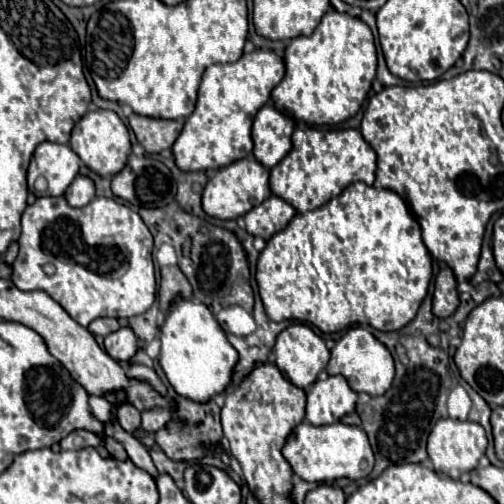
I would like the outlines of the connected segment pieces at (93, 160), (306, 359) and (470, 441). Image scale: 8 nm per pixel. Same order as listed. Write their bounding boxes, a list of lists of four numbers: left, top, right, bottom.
[[71,111,131,175],[273,323,329,389],[427,419,487,479]]

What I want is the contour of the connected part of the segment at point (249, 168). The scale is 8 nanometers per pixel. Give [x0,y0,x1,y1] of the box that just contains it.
[203,157,271,219]

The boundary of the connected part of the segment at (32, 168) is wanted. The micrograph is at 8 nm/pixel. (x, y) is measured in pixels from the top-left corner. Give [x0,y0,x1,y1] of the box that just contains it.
[27,141,79,197]

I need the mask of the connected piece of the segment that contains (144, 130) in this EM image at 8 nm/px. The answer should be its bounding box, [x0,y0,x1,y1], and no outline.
[129,113,183,153]

